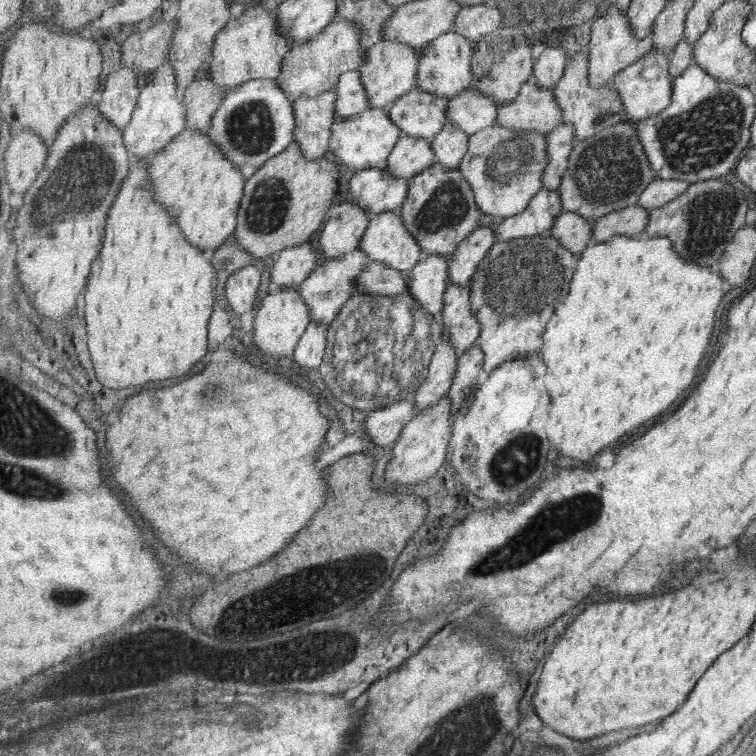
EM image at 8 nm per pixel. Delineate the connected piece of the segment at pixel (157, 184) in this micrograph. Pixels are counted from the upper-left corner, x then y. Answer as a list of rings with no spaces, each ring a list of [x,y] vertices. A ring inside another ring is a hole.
[[[186,128],[176,136],[150,160],[149,180],[153,182],[153,198],[177,216],[181,232],[199,250],[217,250],[236,232],[248,180],[225,158],[208,130]]]

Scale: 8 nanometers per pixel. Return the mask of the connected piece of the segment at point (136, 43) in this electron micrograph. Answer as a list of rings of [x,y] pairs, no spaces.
[[[153,16],[149,26],[151,26],[149,30],[139,30],[131,34],[131,38],[121,46],[121,66],[139,70],[143,82],[149,73],[155,72],[169,60],[169,45],[173,33],[179,26],[179,20],[175,16],[168,22],[161,19],[155,24]]]

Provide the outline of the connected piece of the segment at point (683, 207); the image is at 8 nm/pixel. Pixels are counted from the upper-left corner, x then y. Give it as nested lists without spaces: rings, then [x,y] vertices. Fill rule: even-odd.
[[[709,179],[690,183],[685,194],[669,201],[665,206],[650,211],[649,225],[645,230],[651,238],[671,238],[677,254],[699,266],[717,267],[737,231],[749,224],[752,218],[745,194],[724,179]]]

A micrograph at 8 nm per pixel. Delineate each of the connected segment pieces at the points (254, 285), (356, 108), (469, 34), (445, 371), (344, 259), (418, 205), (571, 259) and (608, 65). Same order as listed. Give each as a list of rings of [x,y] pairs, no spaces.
[[[252,265],[237,270],[229,277],[226,282],[226,294],[231,309],[237,314],[235,317],[253,310],[259,286],[261,286],[261,272]]]
[[[359,70],[343,73],[336,84],[337,117],[355,116],[369,108],[369,92]]]
[[[490,4],[467,6],[457,15],[455,32],[477,43],[486,34],[503,27],[503,14]]]
[[[442,330],[442,346],[438,348],[437,354],[433,355],[432,366],[429,371],[429,378],[425,379],[425,384],[418,387],[413,395],[417,415],[423,410],[431,408],[439,403],[445,396],[448,396],[455,373],[459,368],[460,354],[457,348],[449,344],[449,330]]]
[[[359,246],[351,254],[319,262],[309,278],[299,287],[301,296],[305,298],[305,302],[309,304],[309,310],[312,311],[312,322],[329,326],[339,316],[344,304],[357,292],[357,277],[361,276],[361,271],[365,269],[365,265],[371,263],[371,260],[373,258]]]
[[[436,163],[421,174],[409,179],[409,196],[399,209],[405,218],[405,226],[421,244],[423,255],[452,255],[466,238],[481,226],[496,220],[480,209],[473,186],[459,170],[449,170]]]
[[[550,232],[493,245],[469,284],[473,314],[477,314],[483,324],[476,344],[485,350],[484,370],[487,373],[492,373],[504,362],[541,350],[543,334],[558,305],[565,302],[569,294],[579,261],[579,255],[567,250]]]
[[[610,7],[607,14],[594,20],[591,26],[591,39],[586,46],[589,50],[589,80],[595,87],[609,86],[617,73],[639,61],[653,50],[653,45],[655,45],[653,34],[645,38],[637,38],[633,34],[633,24],[629,20],[627,11]]]

